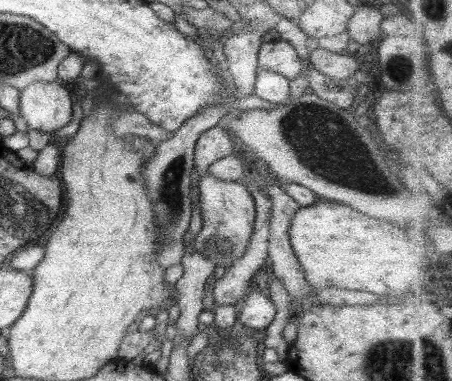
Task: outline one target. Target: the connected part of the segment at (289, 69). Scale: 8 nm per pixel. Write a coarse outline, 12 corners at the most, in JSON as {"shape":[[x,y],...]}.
{"shape":[[288,41],[260,43],[256,65],[293,80],[299,56]]}

